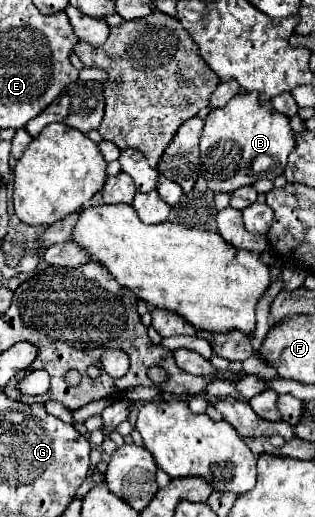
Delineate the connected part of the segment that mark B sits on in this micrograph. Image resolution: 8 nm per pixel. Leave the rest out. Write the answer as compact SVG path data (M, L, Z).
M254 92L238 94L226 106L210 110L200 134L200 174L212 192L234 192L260 178L274 180L296 146L288 116L280 116L270 102L254 100Z

